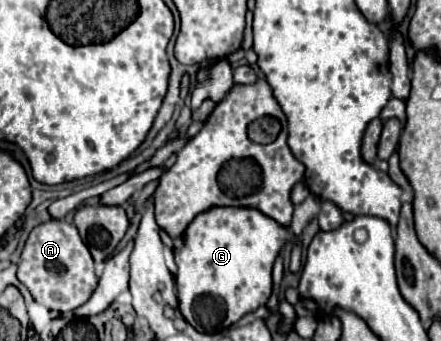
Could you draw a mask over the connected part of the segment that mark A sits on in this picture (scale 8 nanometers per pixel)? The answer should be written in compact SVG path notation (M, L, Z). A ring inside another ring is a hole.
M55 219L37 225L29 233L21 251L17 279L29 289L35 303L61 313L81 307L97 287L97 277L93 273L93 257L87 245L81 241L77 227L73 223Z

